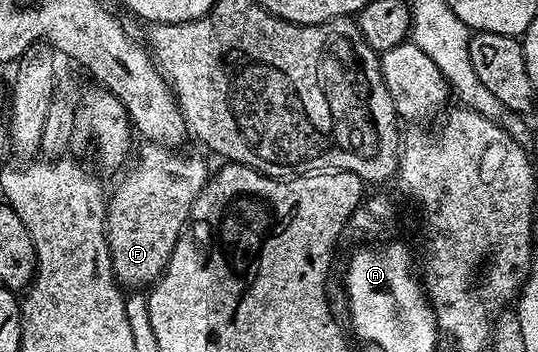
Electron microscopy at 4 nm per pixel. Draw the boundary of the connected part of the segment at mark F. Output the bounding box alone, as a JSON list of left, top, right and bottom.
[107,143,209,291]

